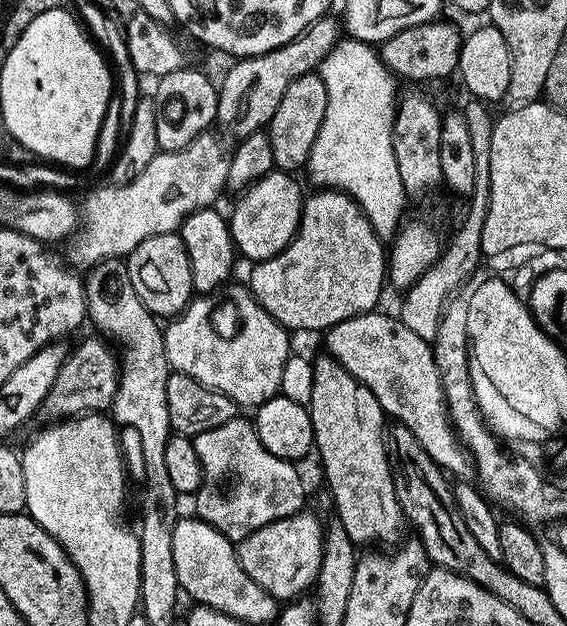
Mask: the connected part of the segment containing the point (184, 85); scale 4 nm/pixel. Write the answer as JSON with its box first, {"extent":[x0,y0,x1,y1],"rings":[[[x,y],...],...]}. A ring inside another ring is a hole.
{"extent":[153,66,219,152],"rings":[[[184,66],[173,74],[158,77],[159,84],[153,89],[157,110],[157,142],[165,152],[181,150],[203,132],[208,131],[217,120],[219,93],[216,81],[211,81],[203,72]]]}

